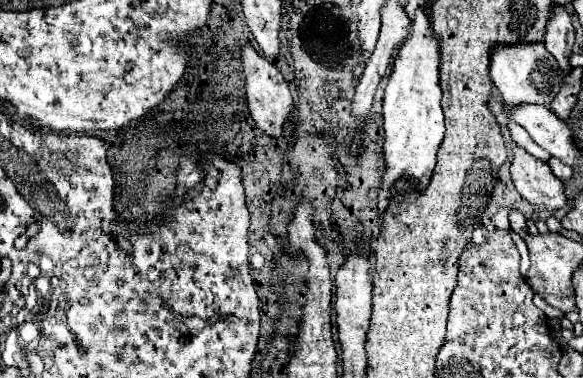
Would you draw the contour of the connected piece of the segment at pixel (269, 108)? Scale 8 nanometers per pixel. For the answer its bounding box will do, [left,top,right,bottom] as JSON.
[241,43,293,137]

